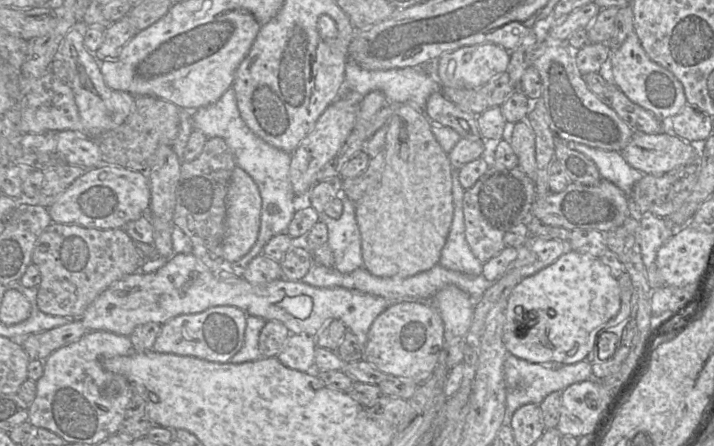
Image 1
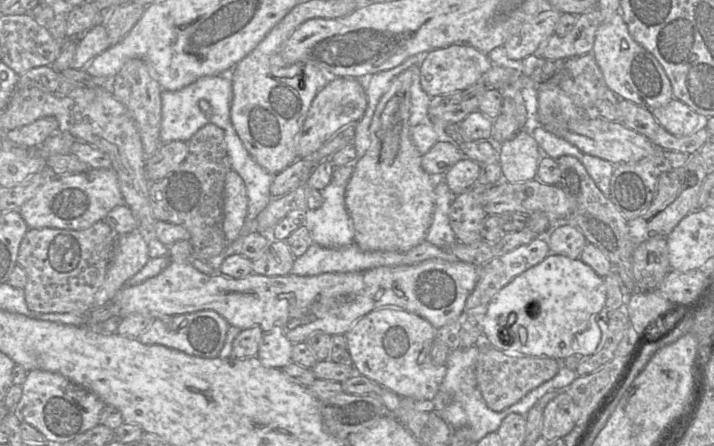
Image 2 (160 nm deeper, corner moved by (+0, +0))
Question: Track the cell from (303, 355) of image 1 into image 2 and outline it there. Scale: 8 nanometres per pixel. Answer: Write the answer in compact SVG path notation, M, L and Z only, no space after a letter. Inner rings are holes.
M274 327L263 333L257 357L263 365L283 368L292 362L293 343L282 333L281 328Z

